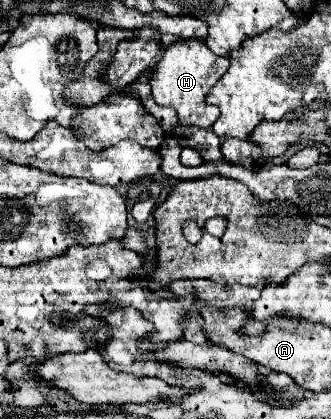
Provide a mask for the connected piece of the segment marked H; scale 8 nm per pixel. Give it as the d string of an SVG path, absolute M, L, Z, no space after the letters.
M178 38L174 44L166 48L160 62L154 68L152 76L152 96L156 104L170 106L178 112L178 120L182 124L196 124L200 128L210 128L218 118L218 108L204 104L204 96L208 90L220 80L220 76L228 70L228 58L216 56L206 44L200 40L182 40Z

